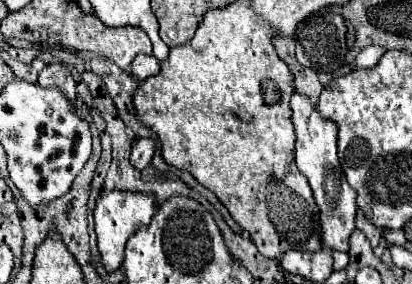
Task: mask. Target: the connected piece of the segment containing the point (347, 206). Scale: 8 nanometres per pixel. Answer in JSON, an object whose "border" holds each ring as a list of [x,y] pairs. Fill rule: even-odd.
{"border":[[[295,93],[291,99],[293,125],[297,133],[295,161],[299,171],[307,177],[315,203],[319,207],[319,225],[321,225],[321,243],[333,251],[349,253],[349,237],[355,231],[355,191],[347,183],[339,157],[337,157],[337,131],[333,123],[321,119],[321,113],[309,103],[307,97]]]}

